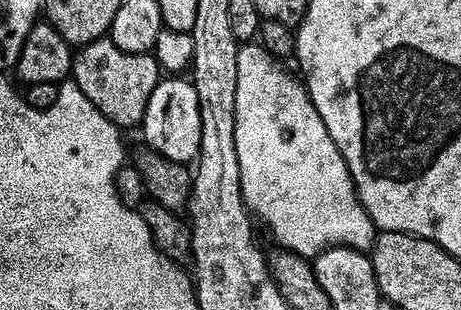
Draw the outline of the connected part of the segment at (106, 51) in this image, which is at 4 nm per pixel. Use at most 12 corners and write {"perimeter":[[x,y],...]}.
{"perimeter":[[110,38],[73,55],[71,79],[122,130],[143,125],[155,55]]}

